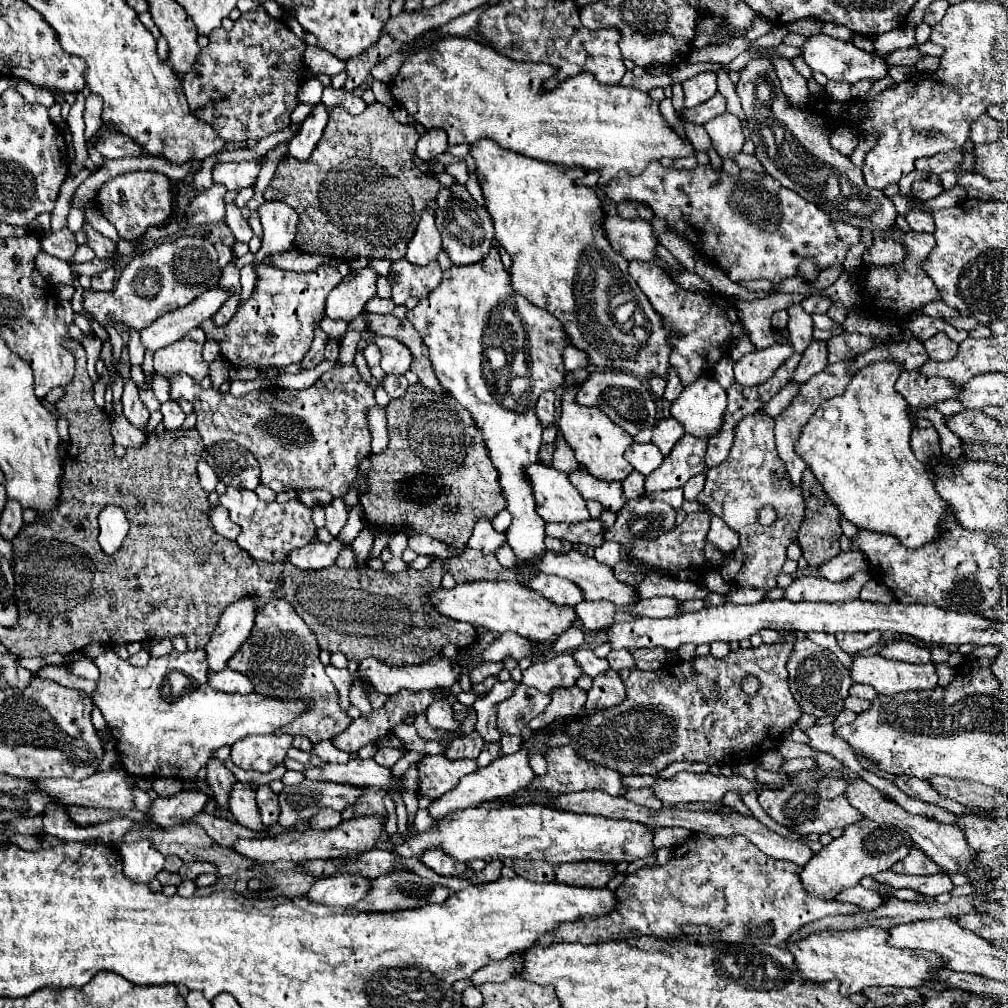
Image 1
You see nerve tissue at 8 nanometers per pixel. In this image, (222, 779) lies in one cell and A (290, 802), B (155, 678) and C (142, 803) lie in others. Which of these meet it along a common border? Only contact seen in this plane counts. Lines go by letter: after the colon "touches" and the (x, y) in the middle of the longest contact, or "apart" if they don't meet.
A: apart
B: touches (209, 787)
C: apart

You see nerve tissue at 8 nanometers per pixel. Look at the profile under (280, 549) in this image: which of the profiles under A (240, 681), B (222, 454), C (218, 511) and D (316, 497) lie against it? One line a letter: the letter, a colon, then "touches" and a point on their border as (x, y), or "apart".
A: apart
B: touches (241, 488)
C: touches (231, 519)
D: touches (304, 504)

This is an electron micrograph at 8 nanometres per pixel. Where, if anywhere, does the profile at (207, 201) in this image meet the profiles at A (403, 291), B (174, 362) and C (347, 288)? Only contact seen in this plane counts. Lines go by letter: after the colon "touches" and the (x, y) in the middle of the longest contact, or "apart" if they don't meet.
A: apart
B: apart
C: apart

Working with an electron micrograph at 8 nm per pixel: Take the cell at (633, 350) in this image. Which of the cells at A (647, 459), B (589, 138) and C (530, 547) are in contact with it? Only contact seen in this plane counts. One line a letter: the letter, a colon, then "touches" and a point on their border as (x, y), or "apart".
A: apart
B: touches (527, 155)
C: touches (539, 306)

